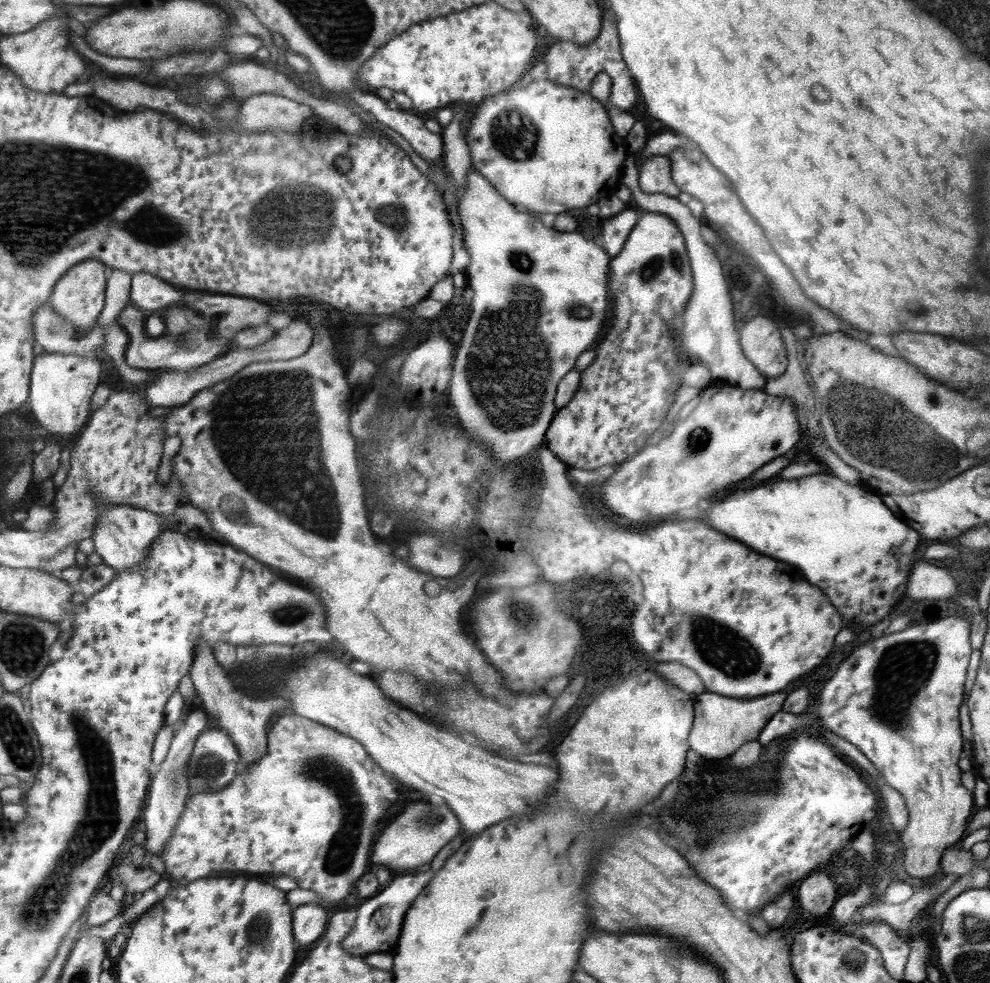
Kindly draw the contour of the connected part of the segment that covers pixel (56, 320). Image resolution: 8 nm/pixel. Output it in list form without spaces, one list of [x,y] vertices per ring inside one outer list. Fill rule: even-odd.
[[[46,302],[33,316],[33,333],[46,353],[96,356],[96,350],[103,348],[105,328],[96,322],[86,335],[77,335],[76,329]]]

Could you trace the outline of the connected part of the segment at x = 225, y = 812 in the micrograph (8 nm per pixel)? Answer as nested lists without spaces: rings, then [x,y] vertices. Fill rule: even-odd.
[[[292,713],[278,718],[267,732],[267,751],[260,760],[252,764],[250,768],[241,769],[237,777],[234,777],[224,788],[218,792],[201,792],[190,795],[186,801],[186,808],[181,812],[178,824],[163,847],[162,861],[166,865],[165,872],[174,878],[186,878],[187,881],[208,879],[218,872],[246,872],[247,876],[254,874],[287,874],[297,880],[297,886],[306,890],[314,890],[324,900],[342,900],[357,880],[369,868],[371,848],[375,840],[376,832],[380,832],[380,824],[388,820],[394,804],[400,800],[400,784],[392,774],[386,774],[374,759],[366,752],[363,744],[352,737],[338,732],[333,728],[324,726],[315,720]]]

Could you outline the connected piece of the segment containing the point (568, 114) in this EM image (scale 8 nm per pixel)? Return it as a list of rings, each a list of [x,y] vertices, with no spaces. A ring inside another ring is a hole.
[[[547,78],[533,79],[532,82],[526,84],[524,88],[520,88],[521,85],[512,85],[512,88],[506,89],[506,92],[500,92],[492,98],[486,98],[476,114],[472,117],[472,122],[468,124],[468,132],[464,130],[465,141],[468,143],[468,149],[470,150],[470,157],[472,163],[472,170],[480,172],[481,176],[484,176],[490,184],[506,199],[510,204],[514,206],[522,206],[522,210],[532,210],[532,212],[550,212],[550,214],[558,214],[558,212],[566,212],[570,208],[584,208],[584,206],[590,206],[592,204],[592,196],[594,196],[594,204],[600,200],[600,198],[608,198],[610,194],[614,194],[618,190],[618,186],[621,183],[620,168],[626,160],[628,155],[627,145],[624,144],[625,140],[616,134],[613,124],[609,119],[607,110],[602,106],[601,102],[598,102],[589,92],[577,91],[574,87],[567,87],[550,82]]]

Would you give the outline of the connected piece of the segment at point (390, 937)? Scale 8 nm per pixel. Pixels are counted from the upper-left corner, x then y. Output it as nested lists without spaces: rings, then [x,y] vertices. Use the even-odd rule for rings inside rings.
[[[434,872],[424,874],[398,874],[386,888],[379,890],[373,897],[369,897],[356,910],[357,917],[354,928],[344,937],[341,947],[350,954],[370,954],[375,952],[391,954],[397,945],[404,915],[414,898],[420,894],[422,886],[428,884],[428,880],[434,876]]]

